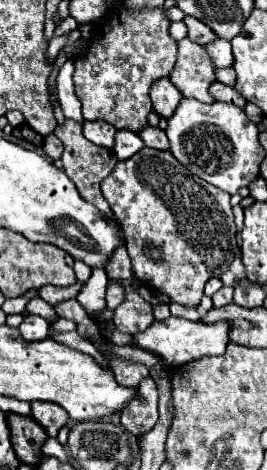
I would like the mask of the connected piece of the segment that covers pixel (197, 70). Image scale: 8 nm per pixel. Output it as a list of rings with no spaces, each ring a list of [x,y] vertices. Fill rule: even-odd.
[[[183,38],[179,42],[179,56],[169,80],[185,98],[195,98],[199,102],[213,104],[215,98],[209,94],[209,86],[217,82],[215,64],[207,54],[205,46]]]

